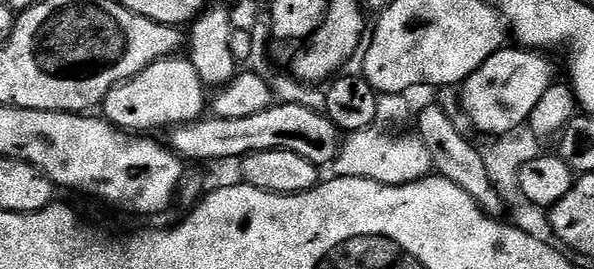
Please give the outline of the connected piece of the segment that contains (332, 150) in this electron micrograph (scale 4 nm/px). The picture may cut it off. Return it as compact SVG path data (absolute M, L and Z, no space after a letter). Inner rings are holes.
M275 102L264 113L252 113L252 117L220 119L203 117L194 123L185 123L169 132L168 146L183 161L195 159L206 163L209 159L235 159L241 161L252 153L287 151L296 153L319 165L333 164L340 148L340 132L323 112L314 112L298 104Z

